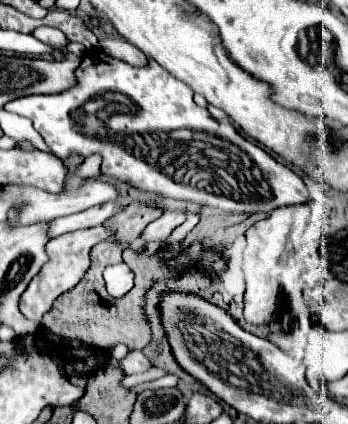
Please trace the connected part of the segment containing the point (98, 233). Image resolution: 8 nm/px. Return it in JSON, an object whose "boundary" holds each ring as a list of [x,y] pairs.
{"boundary":[[[97,226],[97,228],[87,228],[87,230],[77,230],[77,232],[71,232],[71,234],[63,234],[63,236],[57,236],[49,242],[49,258],[51,262],[37,274],[37,278],[31,280],[31,284],[27,286],[27,290],[23,292],[21,296],[21,302],[19,302],[19,310],[21,314],[29,320],[40,320],[45,316],[45,312],[49,312],[53,300],[57,296],[61,296],[63,292],[71,290],[73,286],[79,284],[79,280],[83,278],[83,274],[89,270],[91,266],[91,248],[97,244],[97,242],[103,242],[103,240],[111,240],[115,236],[115,232],[111,228],[105,228],[105,226]]]}

